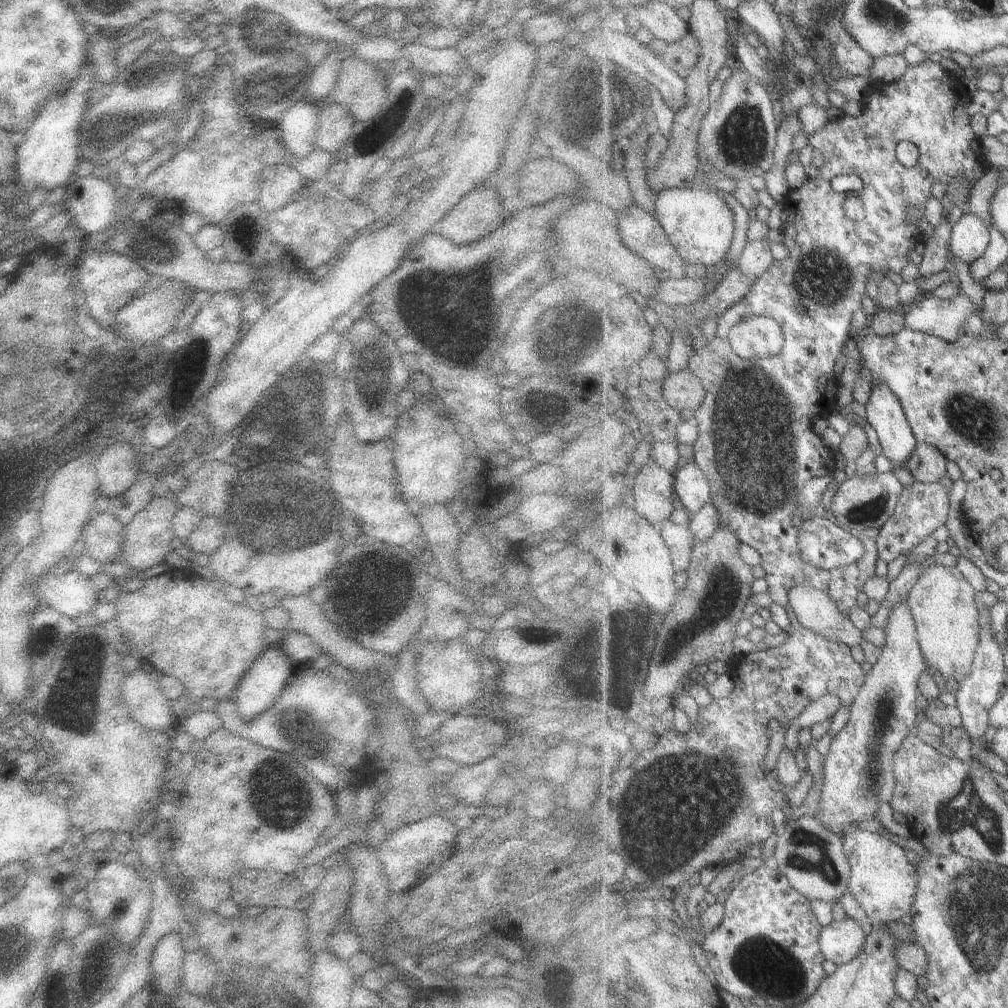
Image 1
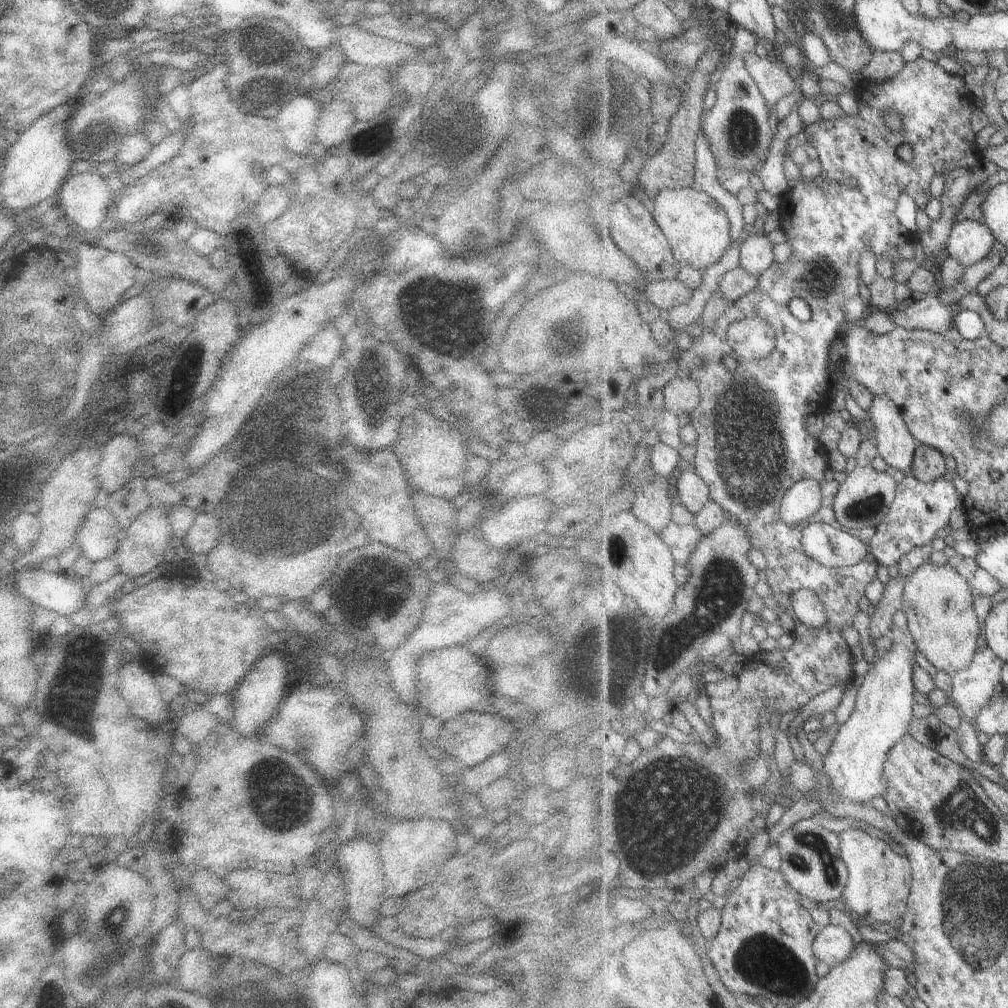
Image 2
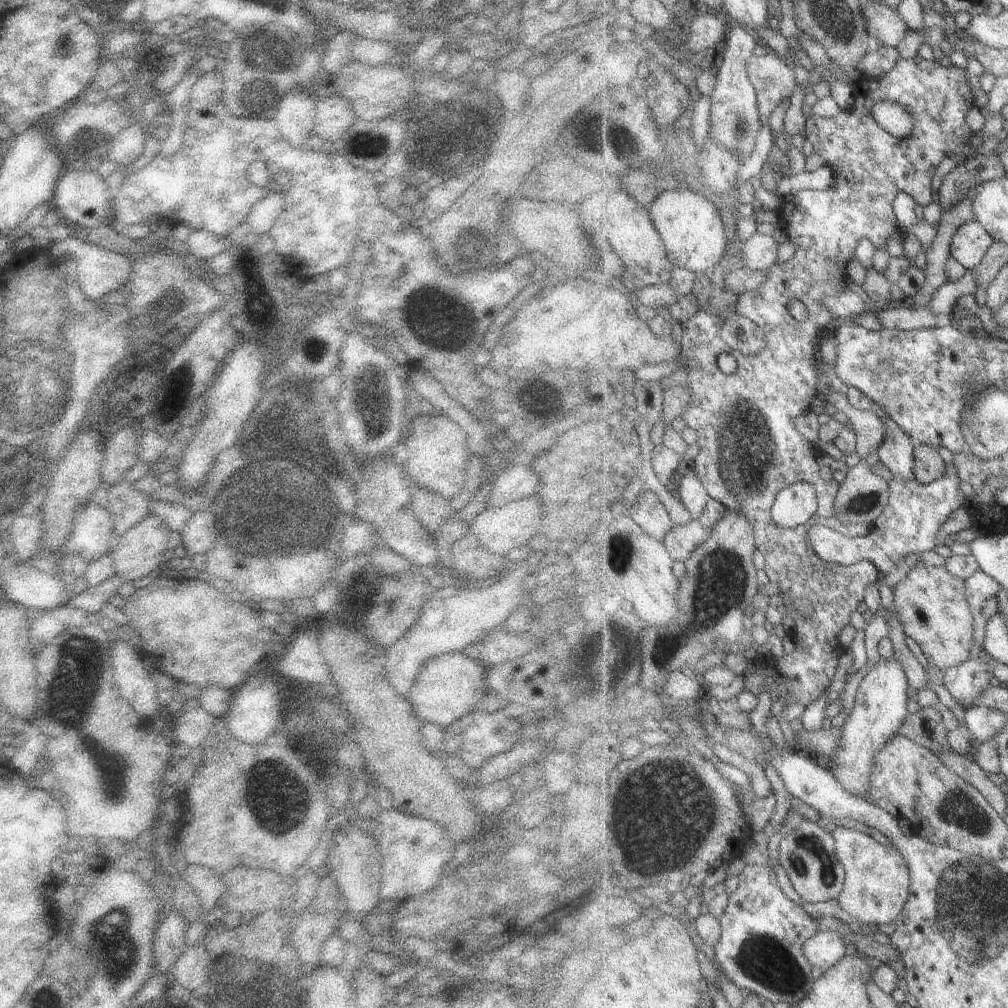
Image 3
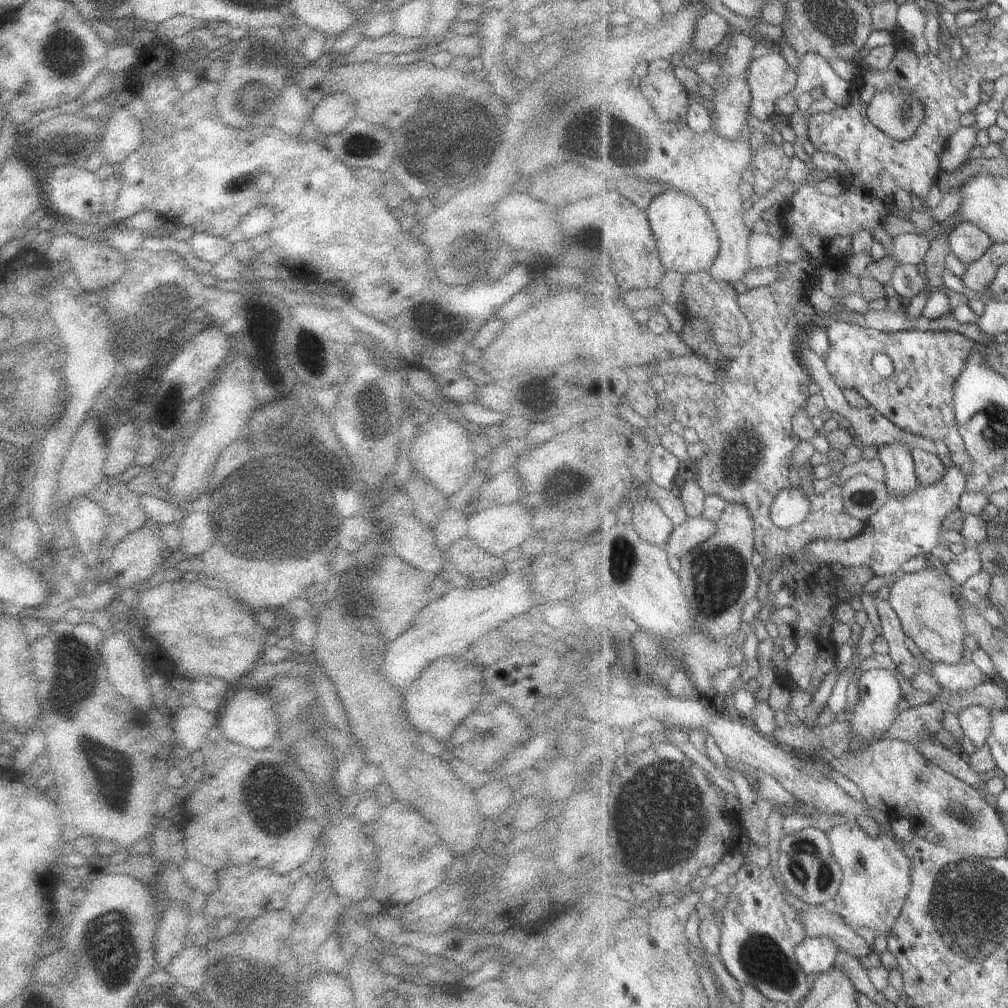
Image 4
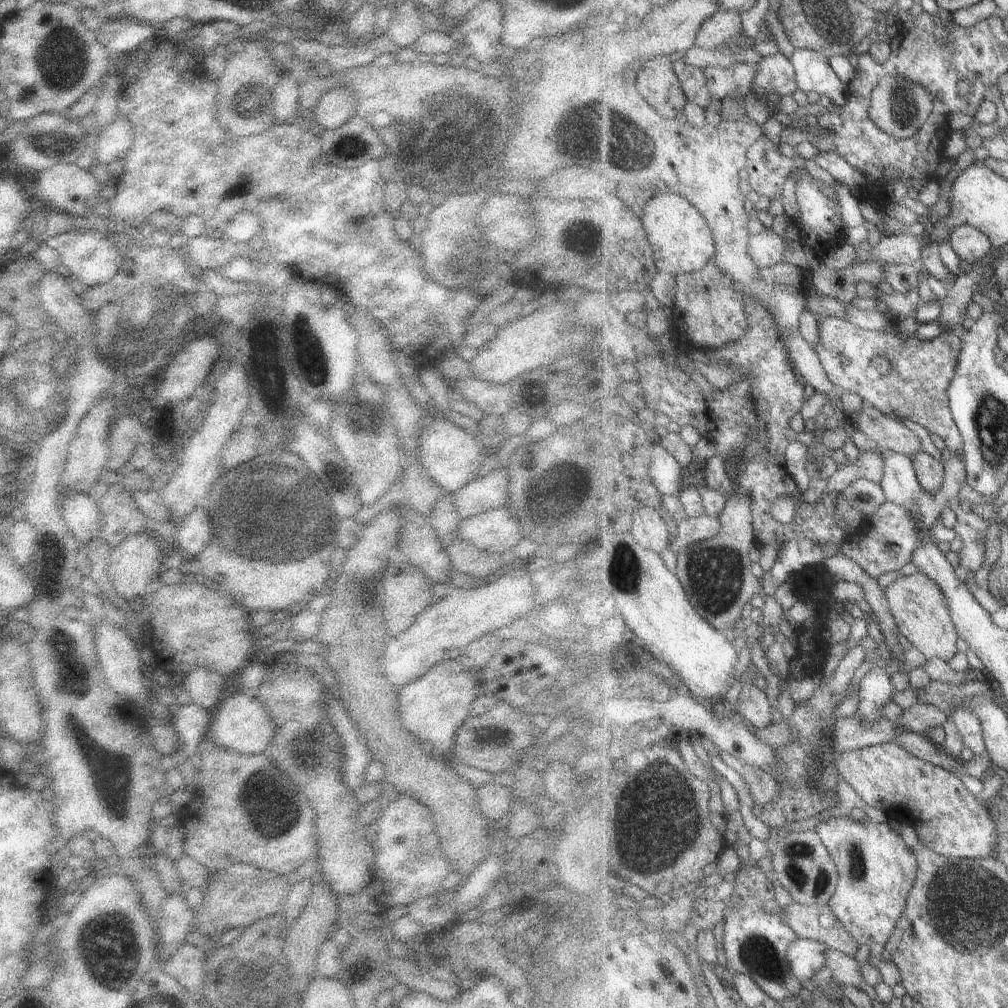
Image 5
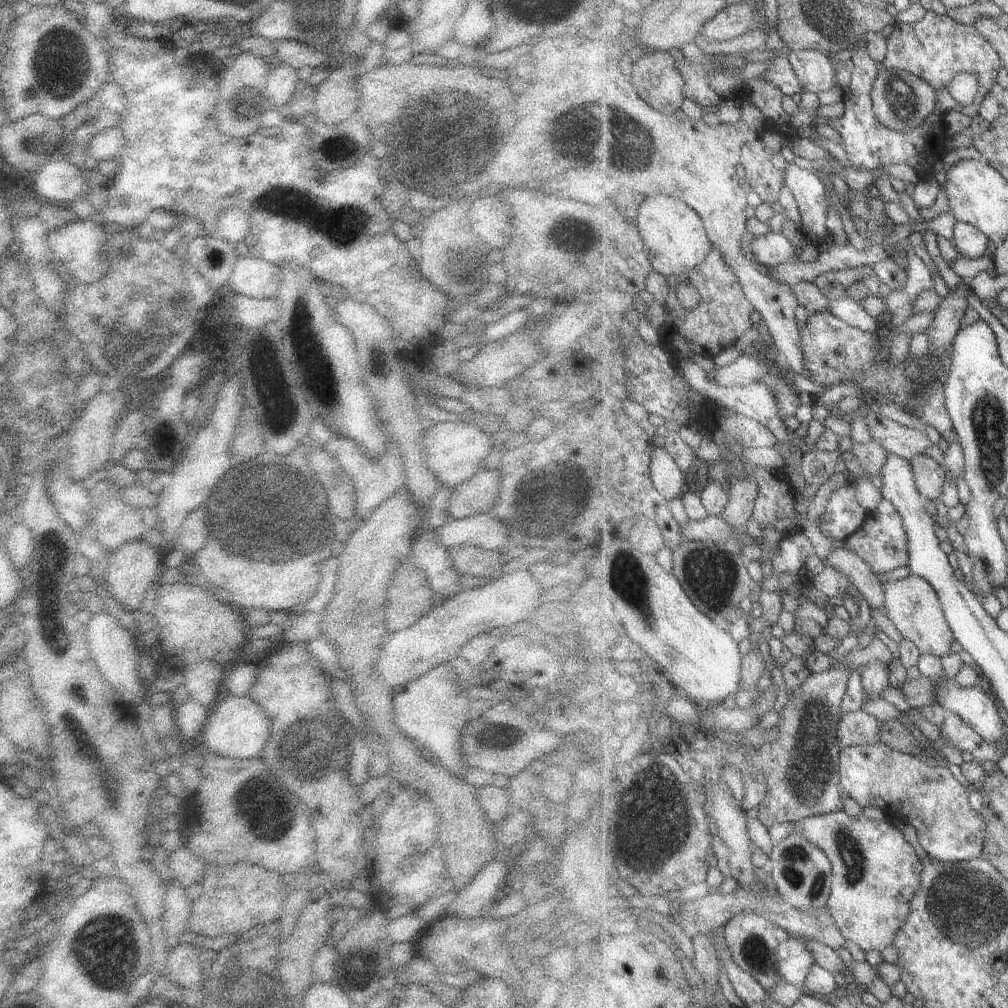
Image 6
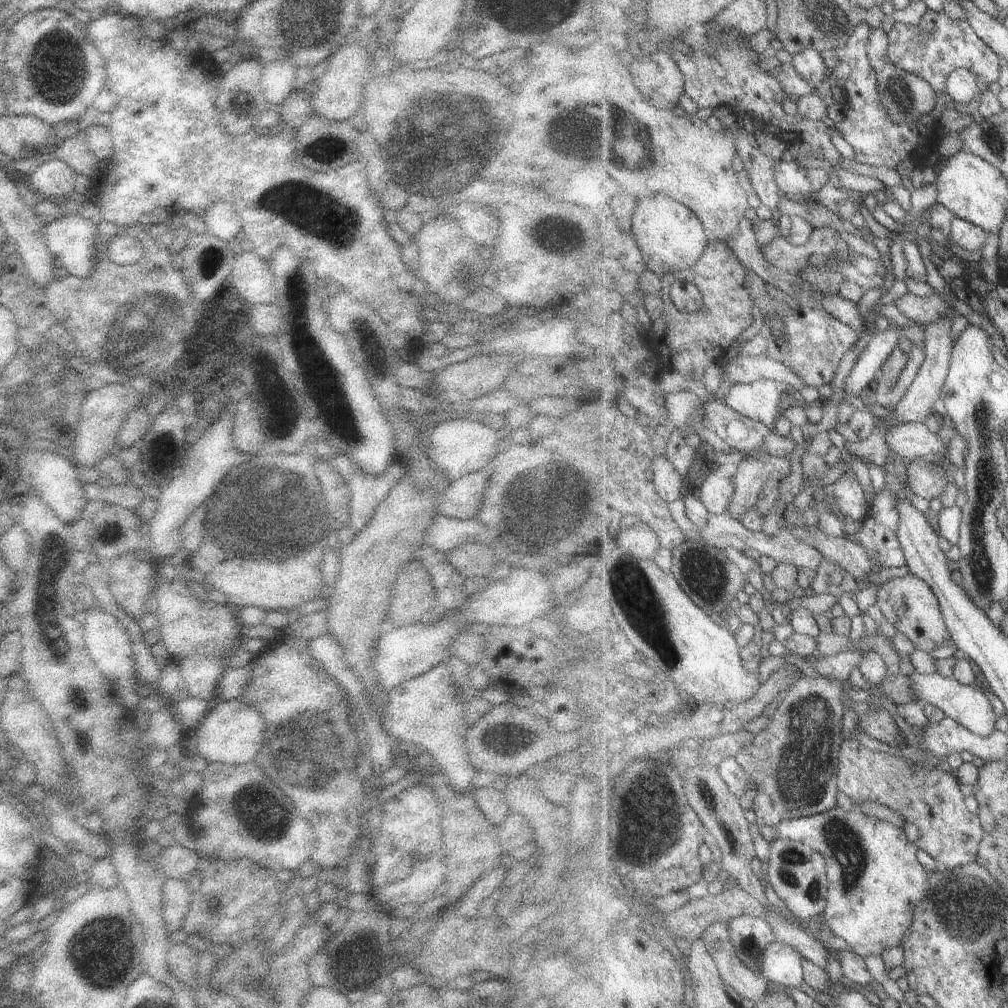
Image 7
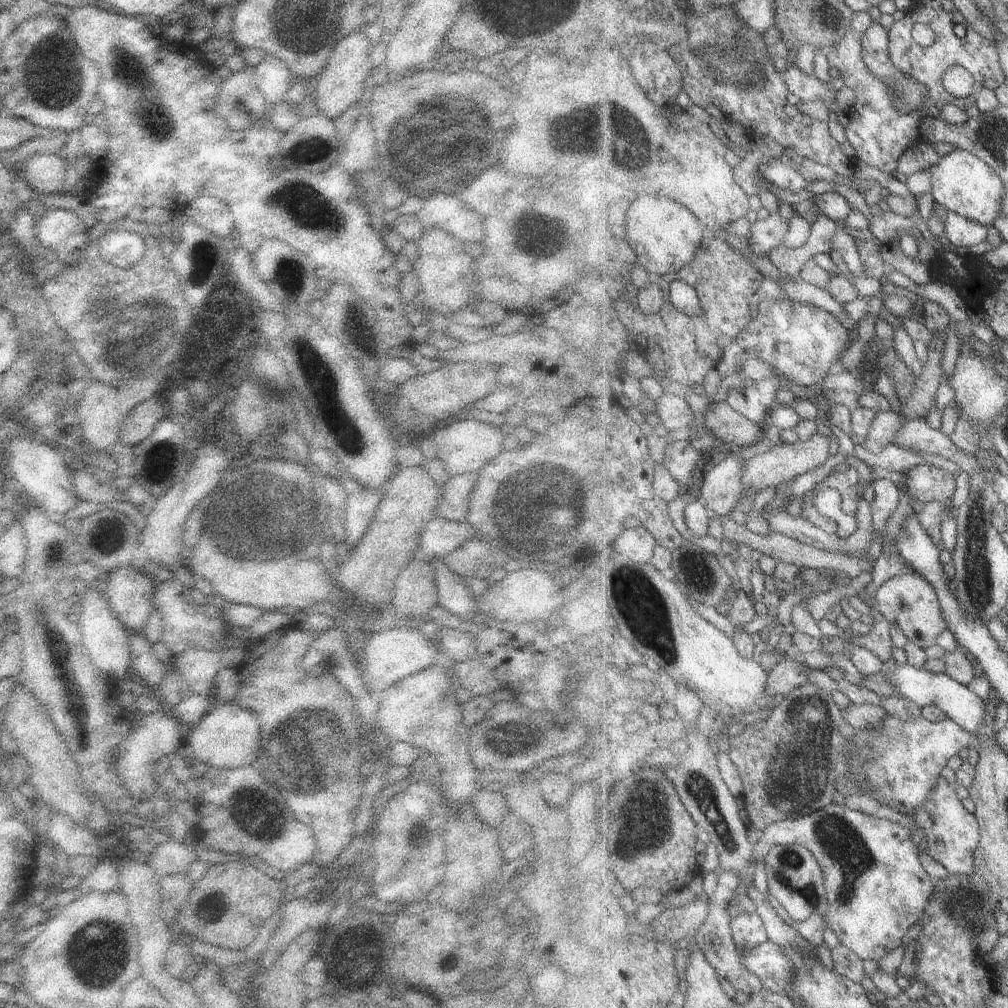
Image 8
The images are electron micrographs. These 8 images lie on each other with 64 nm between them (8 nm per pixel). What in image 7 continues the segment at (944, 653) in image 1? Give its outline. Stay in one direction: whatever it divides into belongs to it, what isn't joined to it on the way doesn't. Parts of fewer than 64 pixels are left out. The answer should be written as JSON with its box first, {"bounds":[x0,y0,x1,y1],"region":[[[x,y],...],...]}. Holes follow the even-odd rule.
{"bounds":[876,572,951,652],"region":[[[908,572],[904,577],[894,577],[882,582],[876,592],[876,604],[886,620],[913,642],[917,649],[931,652],[938,646],[947,646],[944,643],[951,638],[951,634],[941,610],[940,600],[929,583],[920,576]]]}

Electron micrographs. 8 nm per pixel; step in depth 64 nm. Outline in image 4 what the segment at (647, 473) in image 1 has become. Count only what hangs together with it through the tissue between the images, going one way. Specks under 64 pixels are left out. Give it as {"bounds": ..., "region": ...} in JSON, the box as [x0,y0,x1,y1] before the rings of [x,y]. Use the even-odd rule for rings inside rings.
{"bounds":[633,499,674,548],"region":[[[654,499],[641,500],[633,508],[633,524],[644,541],[665,548],[674,524]]]}

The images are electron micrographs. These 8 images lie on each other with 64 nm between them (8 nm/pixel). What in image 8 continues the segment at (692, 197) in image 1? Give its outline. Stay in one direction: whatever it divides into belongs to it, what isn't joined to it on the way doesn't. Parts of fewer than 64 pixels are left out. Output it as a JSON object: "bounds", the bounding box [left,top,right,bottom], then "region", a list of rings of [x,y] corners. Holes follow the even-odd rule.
{"bounds":[627,196,706,272],"region":[[[641,196],[627,212],[627,238],[635,248],[639,262],[649,272],[675,272],[688,265],[706,237],[705,224],[679,202],[665,196]]]}

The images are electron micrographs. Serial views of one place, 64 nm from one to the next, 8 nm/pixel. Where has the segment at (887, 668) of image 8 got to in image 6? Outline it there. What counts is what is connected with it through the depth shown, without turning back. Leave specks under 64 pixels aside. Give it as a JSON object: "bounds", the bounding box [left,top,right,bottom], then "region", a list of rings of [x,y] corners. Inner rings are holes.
{"bounds":[938,678,1005,742],"region":[[[947,678],[938,682],[939,704],[950,714],[957,713],[973,727],[987,742],[999,742],[1005,738],[1005,720],[997,708],[997,701],[991,700],[980,687],[962,687]]]}

